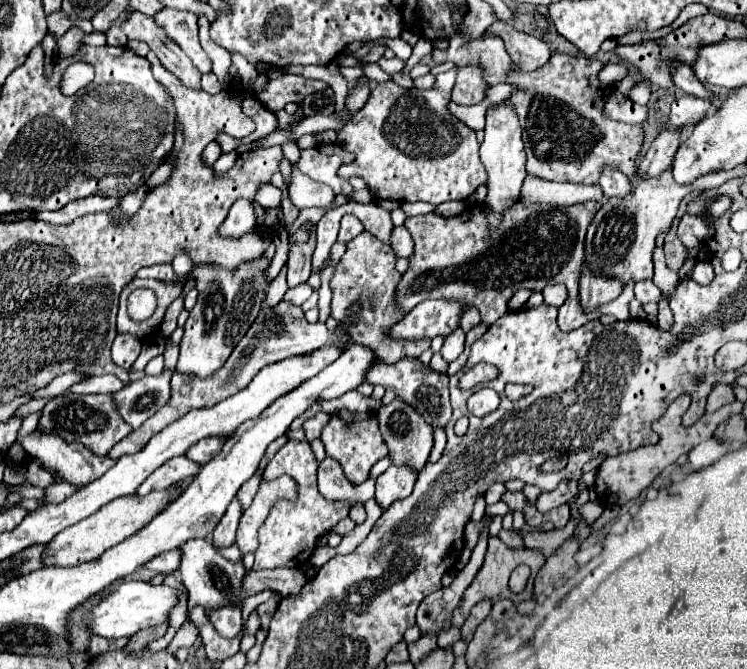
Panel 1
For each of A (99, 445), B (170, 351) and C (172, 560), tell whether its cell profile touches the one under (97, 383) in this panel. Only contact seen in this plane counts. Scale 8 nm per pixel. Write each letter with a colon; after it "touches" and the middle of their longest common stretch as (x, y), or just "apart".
A: touches (85, 394)
B: apart
C: apart

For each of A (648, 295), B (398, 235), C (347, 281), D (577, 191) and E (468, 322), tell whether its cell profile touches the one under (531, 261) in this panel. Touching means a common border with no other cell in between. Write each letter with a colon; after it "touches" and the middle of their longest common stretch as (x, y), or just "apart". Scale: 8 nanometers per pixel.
A: touches (633, 290)
B: touches (411, 239)
C: touches (394, 296)
D: touches (533, 201)
E: touches (477, 310)

